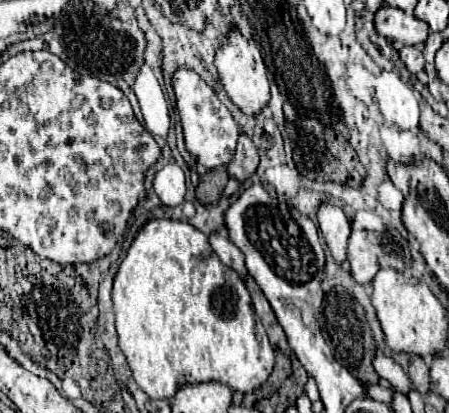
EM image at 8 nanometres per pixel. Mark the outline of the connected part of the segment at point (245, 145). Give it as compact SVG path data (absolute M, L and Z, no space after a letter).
M240 133L234 159L228 163L228 173L242 183L256 171L256 167L258 167L258 151L256 151L252 139L248 139L248 135Z

